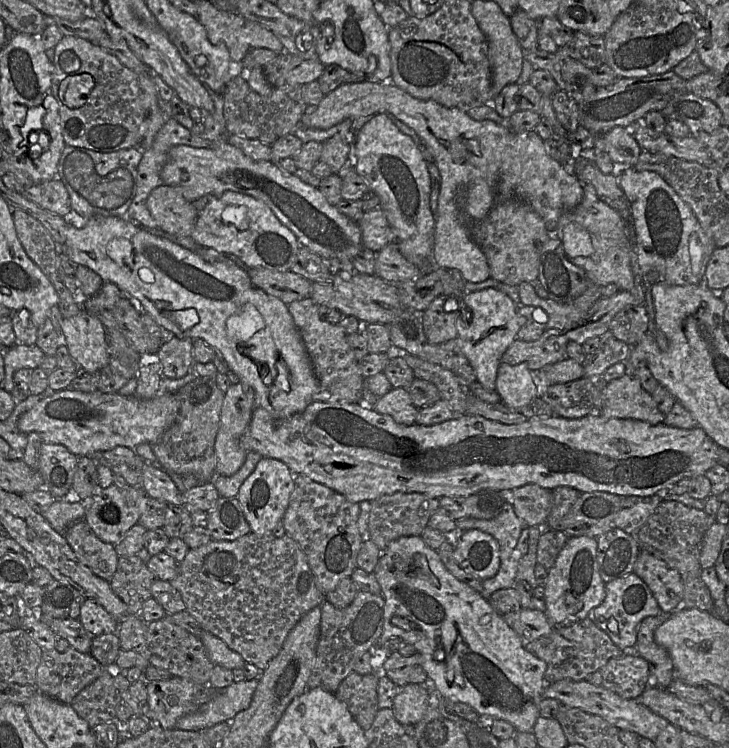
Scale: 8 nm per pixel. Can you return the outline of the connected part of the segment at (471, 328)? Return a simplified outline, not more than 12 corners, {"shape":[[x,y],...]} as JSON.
{"shape":[[499,288],[463,297],[458,345],[496,389],[501,357],[525,323]]}

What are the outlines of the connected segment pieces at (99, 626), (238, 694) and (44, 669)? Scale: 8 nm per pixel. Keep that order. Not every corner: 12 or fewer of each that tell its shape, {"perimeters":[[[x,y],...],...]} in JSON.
{"perimeters":[[[93,598],[78,619],[95,636],[116,633],[118,620]],[[257,678],[234,681],[180,717],[175,729],[201,731],[249,707]],[[73,647],[44,650],[35,685],[70,704],[105,669]]]}

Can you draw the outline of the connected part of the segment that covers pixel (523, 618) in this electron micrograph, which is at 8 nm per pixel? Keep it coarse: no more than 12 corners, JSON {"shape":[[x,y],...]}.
{"shape":[[522,609],[512,629],[525,647],[556,626],[546,613]]}

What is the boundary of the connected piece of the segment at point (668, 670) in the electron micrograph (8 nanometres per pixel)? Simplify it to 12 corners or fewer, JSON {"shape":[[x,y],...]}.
{"shape":[[672,613],[643,619],[633,653],[651,669],[651,685],[667,688],[676,678],[655,631]]}

